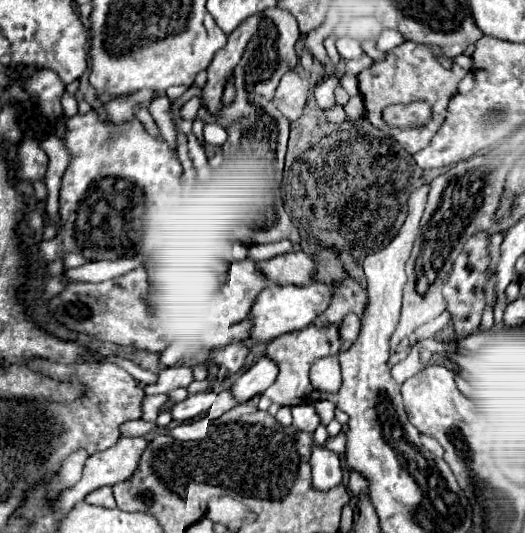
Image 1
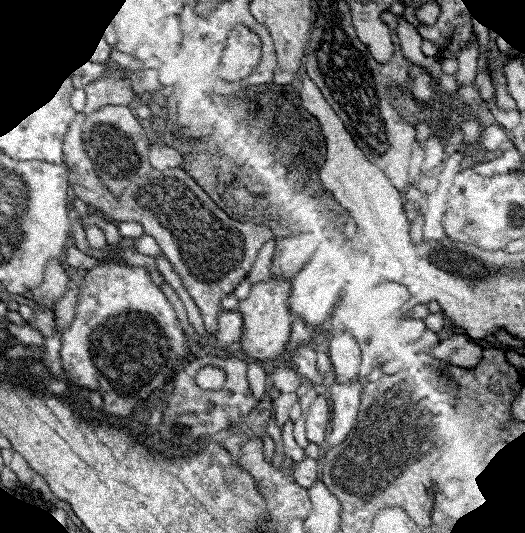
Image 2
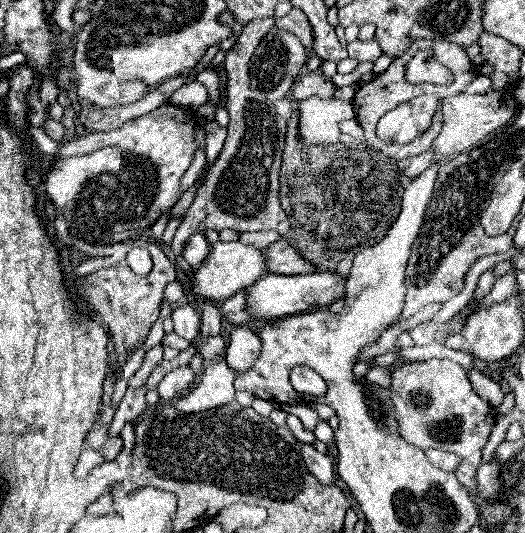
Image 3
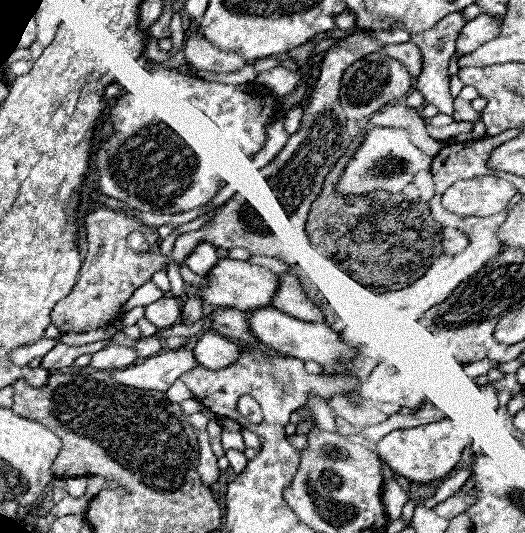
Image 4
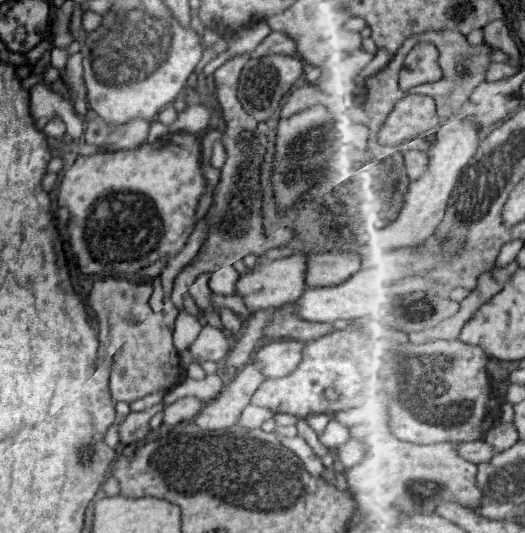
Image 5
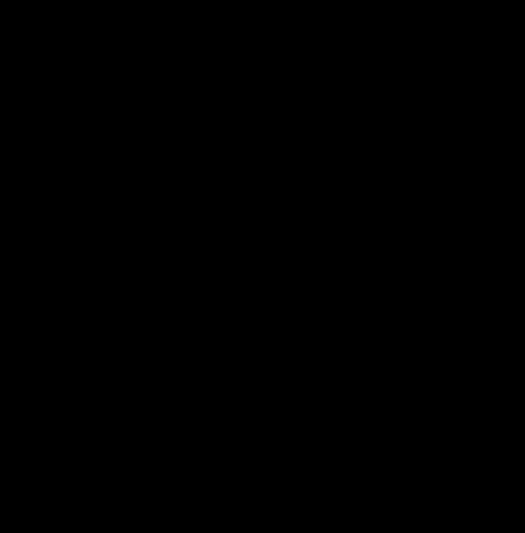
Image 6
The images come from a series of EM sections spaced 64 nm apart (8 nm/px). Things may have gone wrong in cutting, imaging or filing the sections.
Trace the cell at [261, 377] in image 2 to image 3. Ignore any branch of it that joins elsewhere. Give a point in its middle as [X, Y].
[174, 292]

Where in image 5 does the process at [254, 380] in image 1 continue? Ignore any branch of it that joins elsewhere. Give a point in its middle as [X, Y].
[278, 358]

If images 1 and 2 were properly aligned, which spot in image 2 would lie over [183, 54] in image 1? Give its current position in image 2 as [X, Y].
[42, 208]

